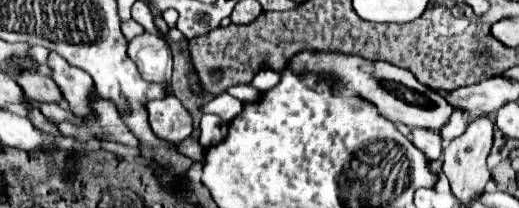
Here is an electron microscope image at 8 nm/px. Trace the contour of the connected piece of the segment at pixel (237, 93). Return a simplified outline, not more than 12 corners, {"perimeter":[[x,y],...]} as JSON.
{"perimeter":[[252,84],[232,86],[226,90],[230,96],[250,102],[258,98]]}

